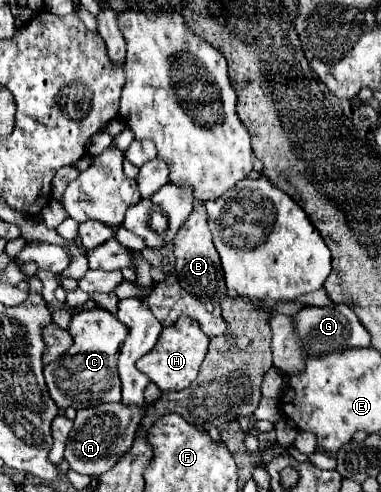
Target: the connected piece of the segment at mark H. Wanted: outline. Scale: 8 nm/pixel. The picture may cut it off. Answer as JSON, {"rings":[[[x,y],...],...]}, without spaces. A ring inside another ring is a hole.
{"rings":[[[184,316],[184,318],[178,318],[178,322],[174,326],[162,330],[156,346],[148,354],[144,354],[136,366],[160,390],[164,390],[164,392],[166,390],[184,390],[196,380],[200,364],[206,356],[206,350],[208,350],[208,336],[202,332],[202,328],[196,320]]]}

